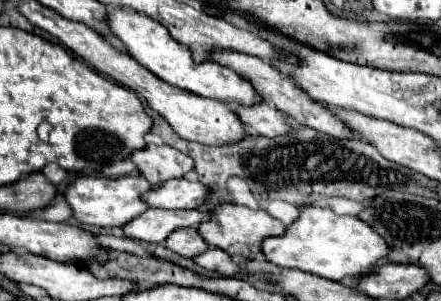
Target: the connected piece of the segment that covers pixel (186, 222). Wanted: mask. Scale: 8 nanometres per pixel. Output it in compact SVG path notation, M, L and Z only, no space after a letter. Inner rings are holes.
M150 208L142 216L128 222L124 226L124 234L134 240L162 244L170 232L178 228L196 228L206 220L210 220L210 214L200 210Z

